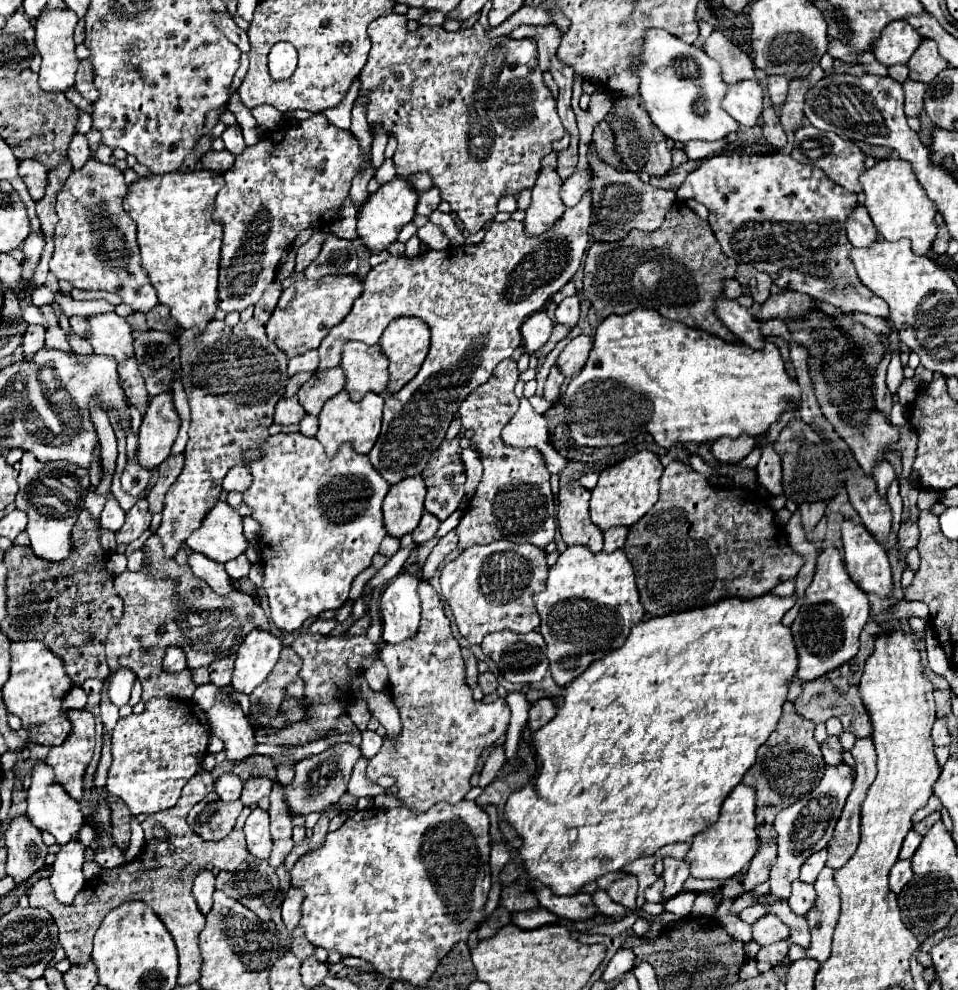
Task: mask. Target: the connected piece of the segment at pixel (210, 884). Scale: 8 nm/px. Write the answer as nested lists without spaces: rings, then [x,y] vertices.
[[[205,869],[195,877],[195,883],[193,883],[193,895],[195,895],[195,901],[203,915],[209,913],[209,909],[213,905],[213,899],[211,899],[213,891],[215,891],[215,875],[209,869]]]

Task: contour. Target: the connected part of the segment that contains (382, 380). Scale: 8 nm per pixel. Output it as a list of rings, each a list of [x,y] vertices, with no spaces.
[[[347,341],[339,367],[345,371],[345,391],[351,401],[359,401],[365,393],[383,393],[387,385],[387,357],[379,345]]]

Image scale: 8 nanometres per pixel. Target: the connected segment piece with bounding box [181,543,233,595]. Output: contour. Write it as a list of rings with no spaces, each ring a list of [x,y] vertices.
[[[183,543],[183,547],[187,551],[187,565],[191,567],[191,571],[195,573],[195,577],[207,581],[217,593],[227,595],[233,591],[233,585],[225,573],[225,567],[217,561],[211,561],[209,557],[203,557],[201,553],[195,553],[193,549],[187,549],[187,545]]]

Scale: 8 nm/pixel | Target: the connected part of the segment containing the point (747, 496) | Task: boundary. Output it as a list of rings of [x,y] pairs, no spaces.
[[[677,461],[665,467],[659,479],[659,499],[633,527],[629,527],[623,551],[635,569],[639,597],[651,617],[707,607],[725,597],[761,597],[775,585],[793,579],[803,565],[803,559],[791,551],[783,527],[779,531],[779,525],[775,525],[773,511],[765,501],[759,501],[755,493],[745,489],[715,489],[707,485],[701,473]]]

